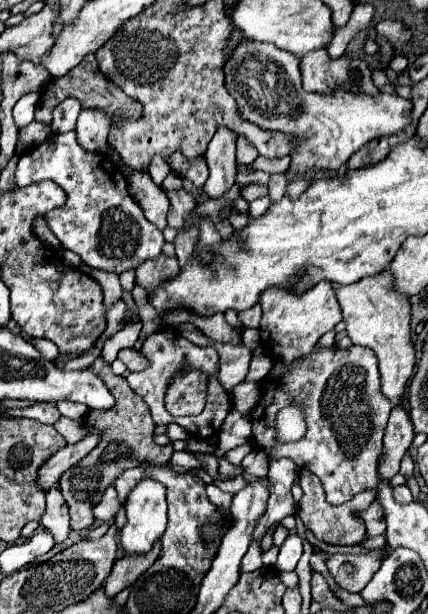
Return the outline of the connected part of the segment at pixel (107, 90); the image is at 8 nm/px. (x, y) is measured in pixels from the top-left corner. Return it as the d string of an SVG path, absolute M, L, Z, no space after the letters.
M94 54L86 56L76 68L72 68L72 72L60 76L60 78L50 80L50 82L42 88L42 100L40 100L38 108L36 108L36 120L48 122L52 108L54 108L58 102L62 102L64 98L68 98L68 96L80 100L80 104L82 104L84 110L102 110L106 116L110 116L112 124L124 124L124 122L128 122L128 120L138 120L138 118L140 118L140 112L142 112L138 100L132 100L128 94L124 94L120 88L116 88L116 84L112 84L112 82L100 72Z

